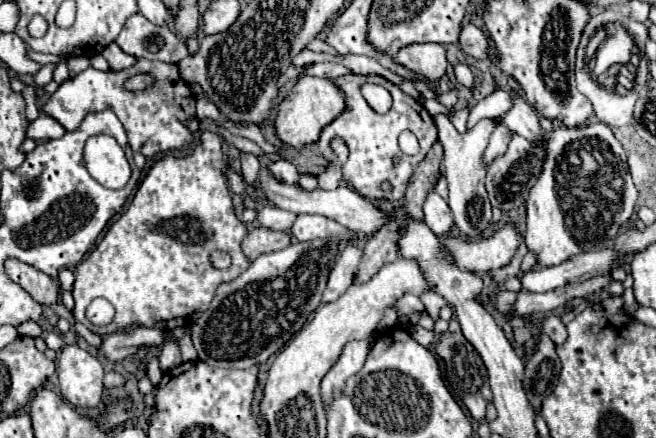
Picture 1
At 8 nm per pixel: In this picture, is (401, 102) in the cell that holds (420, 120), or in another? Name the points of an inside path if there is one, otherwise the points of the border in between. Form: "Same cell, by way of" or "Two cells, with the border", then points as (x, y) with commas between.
Same cell, by way of (418, 121)

